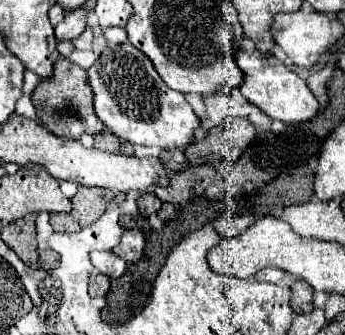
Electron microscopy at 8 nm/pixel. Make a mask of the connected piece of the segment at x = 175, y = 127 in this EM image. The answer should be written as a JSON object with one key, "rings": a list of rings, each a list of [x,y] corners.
{"rings":[[[122,43],[118,51],[106,51],[86,71],[88,85],[94,93],[94,111],[108,129],[124,141],[134,145],[148,145],[160,149],[186,147],[192,141],[198,117],[180,91],[170,89],[156,73],[152,61],[134,45]]]}

